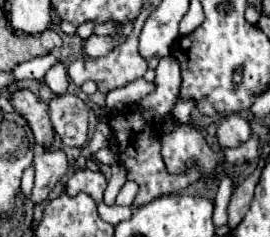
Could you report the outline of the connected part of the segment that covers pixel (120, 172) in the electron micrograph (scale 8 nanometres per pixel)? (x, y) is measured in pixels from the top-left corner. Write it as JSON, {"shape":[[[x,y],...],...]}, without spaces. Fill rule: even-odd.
{"shape":[[[121,163],[111,165],[111,179],[109,179],[109,185],[107,185],[107,189],[105,189],[103,201],[109,203],[109,205],[115,203],[115,197],[117,197],[119,189],[125,185],[125,181],[127,181],[127,169],[125,169]]]}

